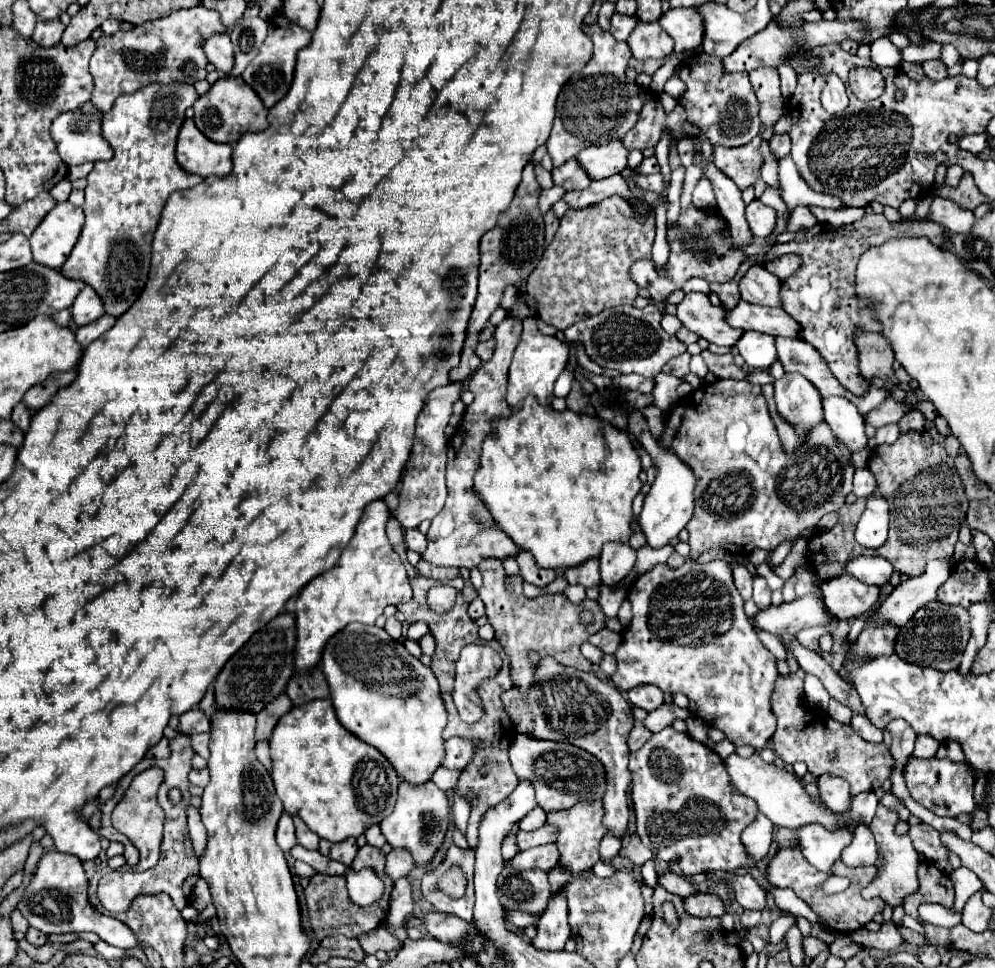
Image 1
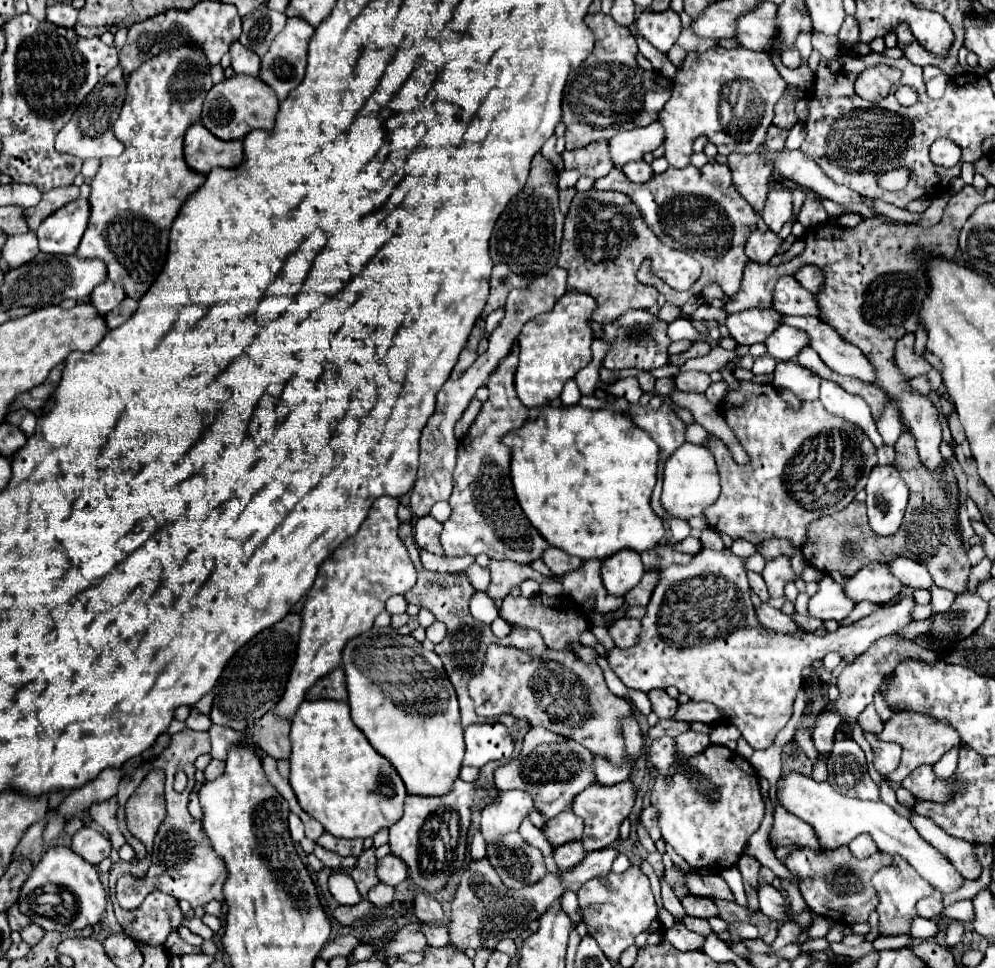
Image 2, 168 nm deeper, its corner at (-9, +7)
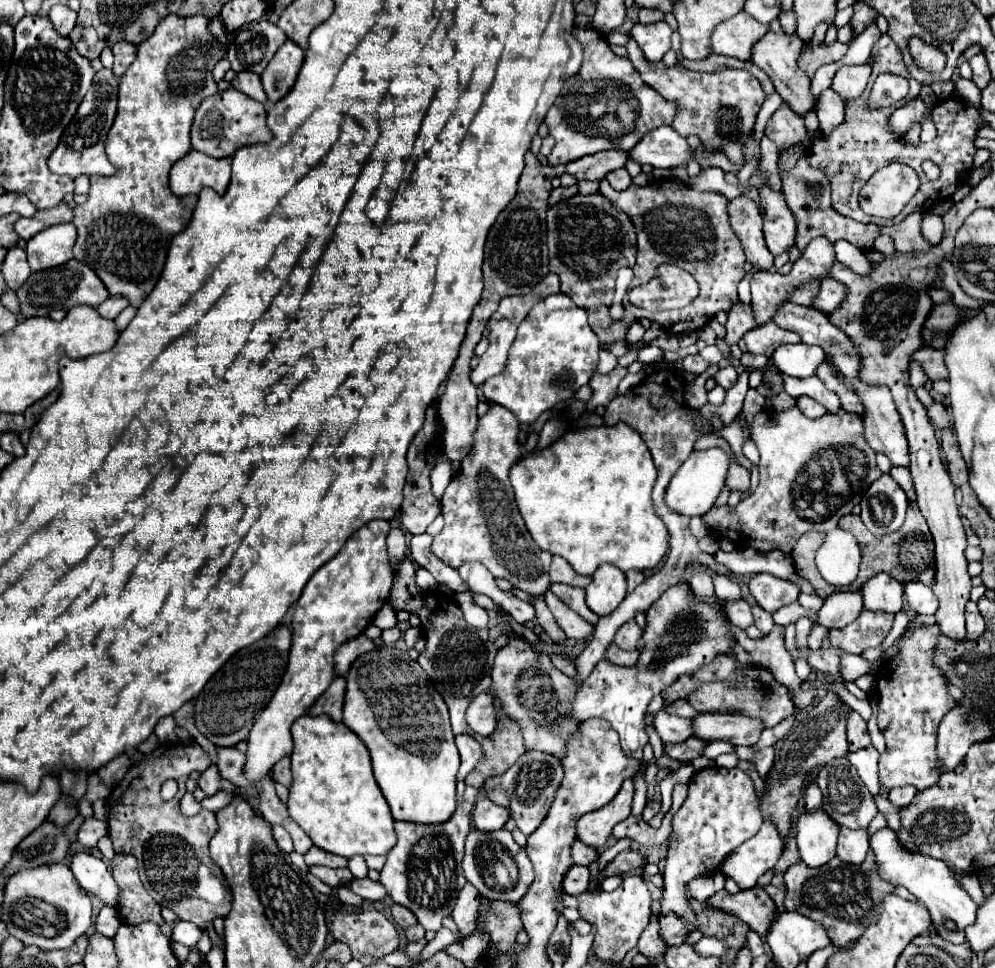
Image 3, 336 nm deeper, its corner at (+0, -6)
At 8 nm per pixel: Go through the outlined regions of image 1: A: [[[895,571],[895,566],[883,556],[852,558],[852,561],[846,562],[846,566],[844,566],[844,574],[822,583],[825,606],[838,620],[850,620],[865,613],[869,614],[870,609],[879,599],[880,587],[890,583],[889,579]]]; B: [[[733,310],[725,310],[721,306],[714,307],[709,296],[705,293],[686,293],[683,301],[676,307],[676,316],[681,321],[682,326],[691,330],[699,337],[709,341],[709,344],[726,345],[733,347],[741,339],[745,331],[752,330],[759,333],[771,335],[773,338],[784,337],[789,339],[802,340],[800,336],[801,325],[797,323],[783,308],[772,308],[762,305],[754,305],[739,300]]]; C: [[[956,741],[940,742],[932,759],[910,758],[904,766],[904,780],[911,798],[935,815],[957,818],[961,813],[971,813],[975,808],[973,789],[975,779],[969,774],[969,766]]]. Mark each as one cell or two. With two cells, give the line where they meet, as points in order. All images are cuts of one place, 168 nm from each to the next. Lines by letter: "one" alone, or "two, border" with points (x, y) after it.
A: two, border (844, 574), (853, 575), (859, 580), (868, 584), (876, 584), (879, 587)
B: two, border (725, 310), (725, 320), (732, 326), (745, 330)
C: two, border (935, 757), (944, 757), (963, 762)

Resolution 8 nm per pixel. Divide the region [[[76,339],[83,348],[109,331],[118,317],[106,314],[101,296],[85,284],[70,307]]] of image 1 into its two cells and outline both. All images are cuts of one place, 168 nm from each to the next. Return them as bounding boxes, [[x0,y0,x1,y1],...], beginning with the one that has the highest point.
[[70,284,106,328],[75,314,117,348]]

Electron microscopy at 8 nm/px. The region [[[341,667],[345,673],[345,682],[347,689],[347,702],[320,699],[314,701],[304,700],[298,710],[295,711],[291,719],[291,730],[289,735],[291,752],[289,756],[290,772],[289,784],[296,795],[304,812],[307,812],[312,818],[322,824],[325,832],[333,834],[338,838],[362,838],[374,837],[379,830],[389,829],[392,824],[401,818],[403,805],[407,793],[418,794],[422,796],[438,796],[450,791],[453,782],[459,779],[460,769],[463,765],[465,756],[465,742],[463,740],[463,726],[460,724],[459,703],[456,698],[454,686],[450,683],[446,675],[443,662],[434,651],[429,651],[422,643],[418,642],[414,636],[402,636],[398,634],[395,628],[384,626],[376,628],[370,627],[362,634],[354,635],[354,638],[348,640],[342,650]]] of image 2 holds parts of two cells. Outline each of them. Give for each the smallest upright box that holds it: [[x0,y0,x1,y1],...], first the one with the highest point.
[[341,625,465,797],[289,699,407,838]]

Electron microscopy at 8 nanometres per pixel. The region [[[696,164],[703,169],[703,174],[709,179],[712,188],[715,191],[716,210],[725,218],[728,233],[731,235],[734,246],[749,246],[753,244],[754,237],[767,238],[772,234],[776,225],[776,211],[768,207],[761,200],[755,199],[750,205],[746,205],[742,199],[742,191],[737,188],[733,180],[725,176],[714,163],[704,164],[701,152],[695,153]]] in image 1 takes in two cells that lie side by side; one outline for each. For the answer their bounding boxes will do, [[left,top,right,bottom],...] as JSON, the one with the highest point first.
[[695,152,754,246],[745,199,776,238]]

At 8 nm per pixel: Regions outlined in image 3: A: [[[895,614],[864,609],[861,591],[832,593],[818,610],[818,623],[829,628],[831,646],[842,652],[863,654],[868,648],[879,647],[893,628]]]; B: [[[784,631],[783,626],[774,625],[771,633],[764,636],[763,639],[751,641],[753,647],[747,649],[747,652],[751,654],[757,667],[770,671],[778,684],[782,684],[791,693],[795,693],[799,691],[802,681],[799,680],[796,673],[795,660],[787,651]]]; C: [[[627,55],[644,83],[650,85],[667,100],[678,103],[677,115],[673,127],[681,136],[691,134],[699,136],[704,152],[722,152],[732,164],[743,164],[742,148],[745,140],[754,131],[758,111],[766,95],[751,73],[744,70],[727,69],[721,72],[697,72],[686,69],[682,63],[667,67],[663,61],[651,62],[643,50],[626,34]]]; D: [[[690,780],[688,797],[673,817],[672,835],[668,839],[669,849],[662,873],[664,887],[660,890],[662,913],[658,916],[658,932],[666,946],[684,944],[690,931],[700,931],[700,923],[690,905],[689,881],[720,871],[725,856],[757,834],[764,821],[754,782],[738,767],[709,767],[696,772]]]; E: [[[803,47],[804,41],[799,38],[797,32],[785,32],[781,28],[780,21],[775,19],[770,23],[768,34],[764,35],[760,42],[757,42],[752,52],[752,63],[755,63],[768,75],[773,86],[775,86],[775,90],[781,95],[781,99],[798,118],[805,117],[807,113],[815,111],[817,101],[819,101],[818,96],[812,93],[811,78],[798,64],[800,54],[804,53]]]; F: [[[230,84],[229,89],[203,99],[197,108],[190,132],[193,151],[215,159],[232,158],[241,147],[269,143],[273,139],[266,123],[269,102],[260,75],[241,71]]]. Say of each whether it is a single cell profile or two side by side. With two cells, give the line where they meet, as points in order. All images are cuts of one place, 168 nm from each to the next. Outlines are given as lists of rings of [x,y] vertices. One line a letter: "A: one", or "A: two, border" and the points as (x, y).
A: two, border (863, 607), (851, 622), (840, 628), (832, 628), (830, 630)
B: one
C: one
D: two, border (662, 913), (664, 911), (674, 913), (690, 930)
E: one
F: two, border (230, 87), (233, 86), (266, 105)

